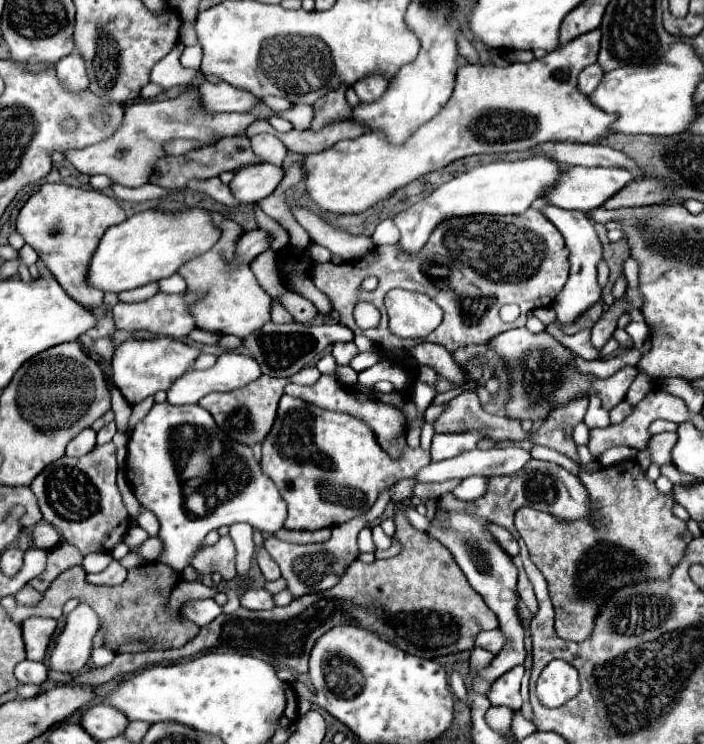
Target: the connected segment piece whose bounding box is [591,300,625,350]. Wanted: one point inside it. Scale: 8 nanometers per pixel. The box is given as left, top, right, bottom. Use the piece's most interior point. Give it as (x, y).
(604, 329)

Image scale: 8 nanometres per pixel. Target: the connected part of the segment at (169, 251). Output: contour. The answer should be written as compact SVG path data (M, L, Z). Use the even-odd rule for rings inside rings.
M185 208L185 210L145 210L131 218L127 218L123 224L117 224L105 232L105 236L99 242L99 248L93 254L93 262L89 266L87 282L95 288L101 288L103 292L123 292L131 288L145 286L149 282L157 282L161 278L173 276L185 262L205 254L211 250L217 240L221 238L221 228L213 222L211 212L205 208Z

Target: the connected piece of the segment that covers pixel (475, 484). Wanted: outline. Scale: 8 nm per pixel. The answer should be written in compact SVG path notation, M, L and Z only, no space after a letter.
M471 476L465 478L461 484L453 490L453 494L461 500L477 500L487 492L487 478L483 476Z

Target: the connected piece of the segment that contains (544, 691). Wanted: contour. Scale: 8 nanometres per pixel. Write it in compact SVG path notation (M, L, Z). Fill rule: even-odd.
M551 660L541 670L535 690L537 690L537 698L543 706L557 708L579 694L577 672L565 660Z

